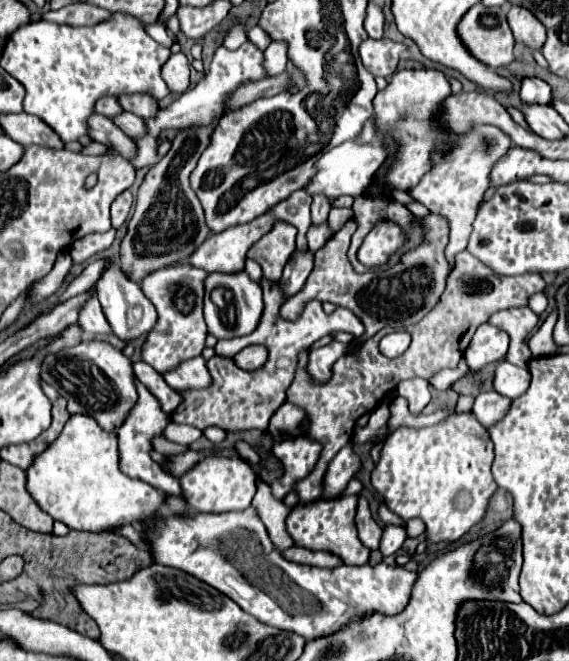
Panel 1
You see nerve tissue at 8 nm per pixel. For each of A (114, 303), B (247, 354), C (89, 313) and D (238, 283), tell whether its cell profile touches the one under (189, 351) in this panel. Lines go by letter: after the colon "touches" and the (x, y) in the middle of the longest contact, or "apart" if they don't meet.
A: touches (152, 303)
B: apart
C: apart
D: touches (202, 305)

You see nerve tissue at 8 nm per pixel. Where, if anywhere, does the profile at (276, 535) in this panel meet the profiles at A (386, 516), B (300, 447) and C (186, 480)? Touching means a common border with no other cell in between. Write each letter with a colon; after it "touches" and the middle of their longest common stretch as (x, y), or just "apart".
A: apart
B: touches (273, 494)
C: touches (254, 493)

